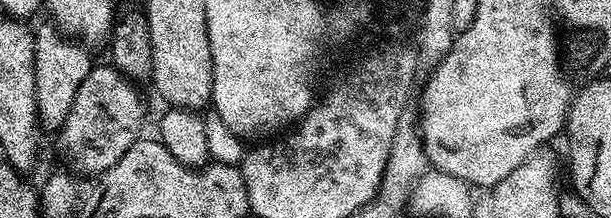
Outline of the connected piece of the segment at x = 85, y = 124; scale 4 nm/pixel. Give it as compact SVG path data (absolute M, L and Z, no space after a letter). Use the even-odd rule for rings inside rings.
M113 64L105 65L91 65L88 76L80 80L80 88L76 88L76 100L72 100L72 112L68 112L68 120L64 120L57 135L62 154L66 157L65 165L79 175L102 175L112 168L112 164L116 164L116 160L120 160L120 156L124 156L124 152L128 152L128 148L132 148L134 142L139 141L143 133L146 106L142 103L141 92Z

